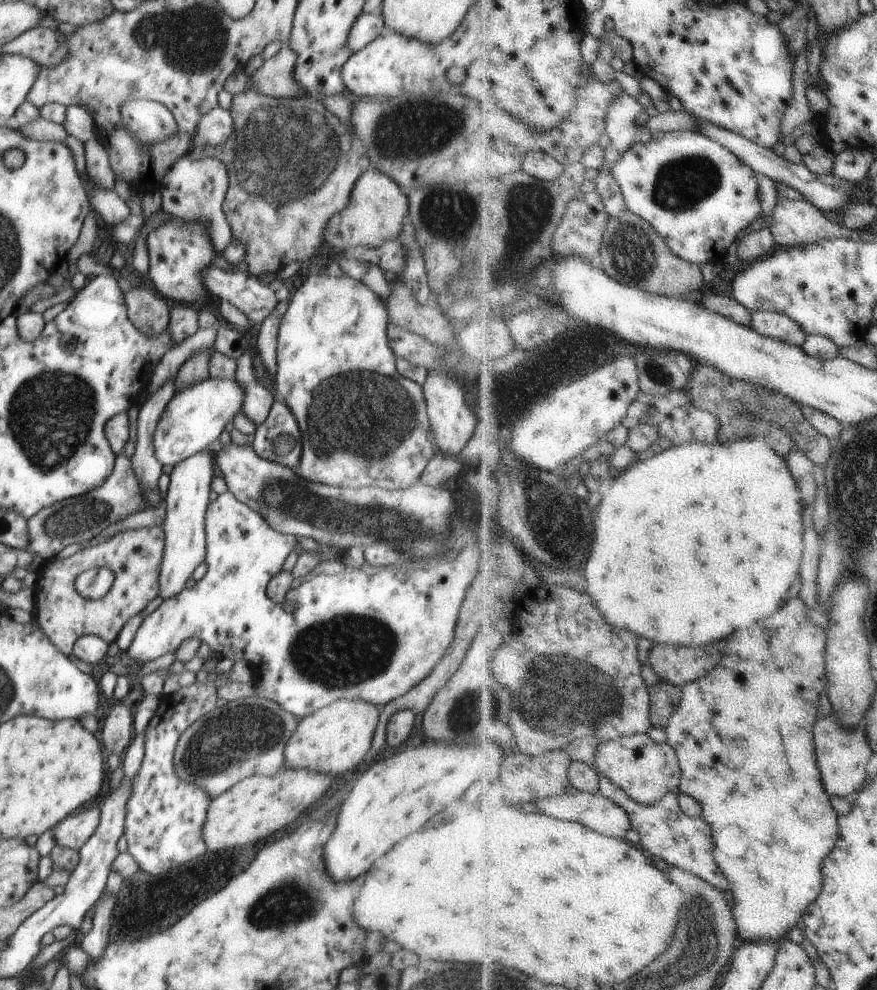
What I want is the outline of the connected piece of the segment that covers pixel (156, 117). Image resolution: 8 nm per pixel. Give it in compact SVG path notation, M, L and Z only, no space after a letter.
M134 99L121 109L121 118L133 137L151 145L177 130L174 116L168 108L155 101Z

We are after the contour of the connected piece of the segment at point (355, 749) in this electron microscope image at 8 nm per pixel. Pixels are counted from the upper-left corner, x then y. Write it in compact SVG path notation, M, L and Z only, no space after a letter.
M338 700L299 720L283 749L284 766L292 771L313 771L332 777L348 772L362 762L372 746L379 712L362 700Z

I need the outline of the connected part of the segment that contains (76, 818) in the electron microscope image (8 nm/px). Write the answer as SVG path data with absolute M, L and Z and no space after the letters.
M100 807L69 815L54 828L54 839L58 847L80 848L92 837L99 824Z

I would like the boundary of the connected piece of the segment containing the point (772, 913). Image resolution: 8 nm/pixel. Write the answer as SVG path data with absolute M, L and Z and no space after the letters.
M800 596L788 598L772 618L762 620L753 628L736 632L728 639L728 644L723 650L723 663L712 672L712 675L685 687L683 704L666 729L668 743L677 751L683 766L683 784L679 793L693 797L701 804L702 817L708 820L713 829L716 863L731 881L735 901L733 910L739 923L740 945L748 941L782 942L788 938L791 930L798 926L800 918L804 917L808 908L822 895L825 878L823 865L841 838L841 816L838 816L838 810L832 804L833 797L825 788L815 744L815 727L820 720L822 692L829 691L828 650L827 628L821 628L816 622L812 622L810 608Z

